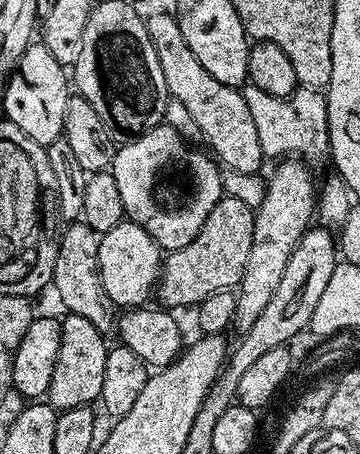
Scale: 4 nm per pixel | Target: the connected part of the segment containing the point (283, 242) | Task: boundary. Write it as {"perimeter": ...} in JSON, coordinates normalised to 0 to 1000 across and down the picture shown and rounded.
{"perimeter":[[[819,346],[789,348],[775,363],[739,396],[733,441],[719,456],[706,458],[703,540],[692,540],[681,601],[669,601],[653,654],[647,720],[664,733],[703,725],[703,707],[714,707],[714,698],[725,698],[736,683],[736,672],[747,672],[781,621],[781,608],[792,601],[792,584],[803,584],[803,566],[814,566],[814,548],[831,535],[831,524],[867,498],[881,474],[881,403],[875,412],[875,394],[853,370],[861,366]]]}

